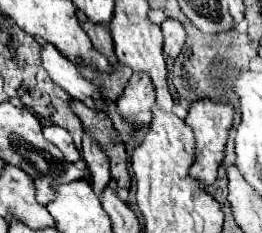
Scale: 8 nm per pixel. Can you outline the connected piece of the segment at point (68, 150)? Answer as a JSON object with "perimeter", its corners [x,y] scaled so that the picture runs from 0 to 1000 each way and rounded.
{"perimeter":[[[191,532],[191,541],[168,541],[168,584],[183,601],[198,601],[198,618],[214,618],[237,644],[237,661],[252,670],[260,695],[298,695],[305,687],[305,661],[290,644],[282,601],[275,601],[260,558],[244,558],[244,549],[214,541],[214,532]]]}

